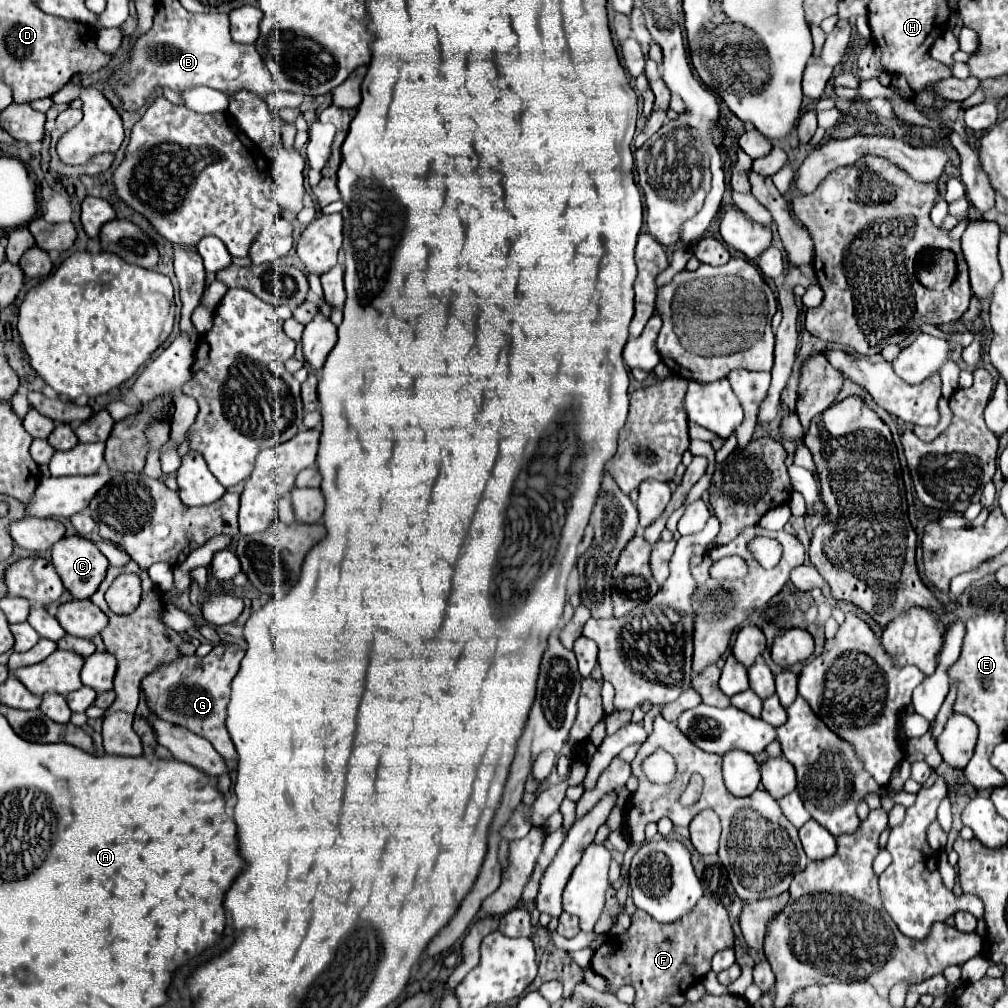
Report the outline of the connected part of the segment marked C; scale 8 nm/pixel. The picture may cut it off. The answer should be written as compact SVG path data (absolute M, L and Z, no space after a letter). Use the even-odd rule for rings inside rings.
M65 536L53 546L53 566L75 600L91 598L103 582L109 560L81 536Z

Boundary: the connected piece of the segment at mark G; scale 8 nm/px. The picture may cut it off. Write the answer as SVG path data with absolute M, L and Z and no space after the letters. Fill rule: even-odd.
M221 642L203 658L195 656L195 654L179 656L171 664L157 666L151 674L147 674L143 678L143 684L141 684L145 698L147 698L147 706L159 718L163 718L171 724L183 726L183 728L191 730L193 734L209 740L225 760L235 760L237 752L235 752L231 736L225 728L225 720L227 720L227 702L229 702L229 692L231 692L231 680L235 678L243 656L245 656L245 652L239 646Z

